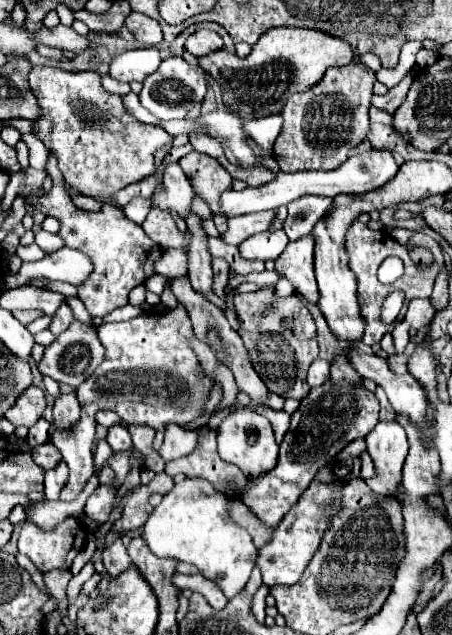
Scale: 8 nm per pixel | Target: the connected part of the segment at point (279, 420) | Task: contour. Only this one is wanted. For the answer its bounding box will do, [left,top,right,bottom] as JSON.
[253,407,289,444]

